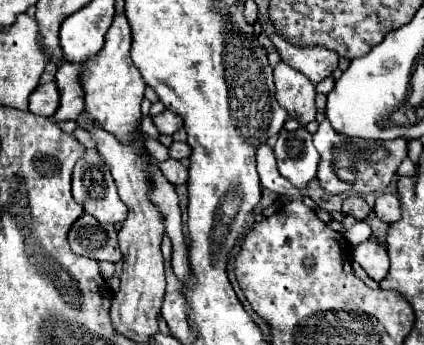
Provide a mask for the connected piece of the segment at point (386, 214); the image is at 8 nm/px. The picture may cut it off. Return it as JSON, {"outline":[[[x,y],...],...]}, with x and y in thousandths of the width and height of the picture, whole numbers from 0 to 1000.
{"outline":[[[901,562],[901,568],[892,568],[882,614],[910,649],[939,643],[943,638],[943,586],[939,586],[939,568],[929,568],[929,562]]]}

